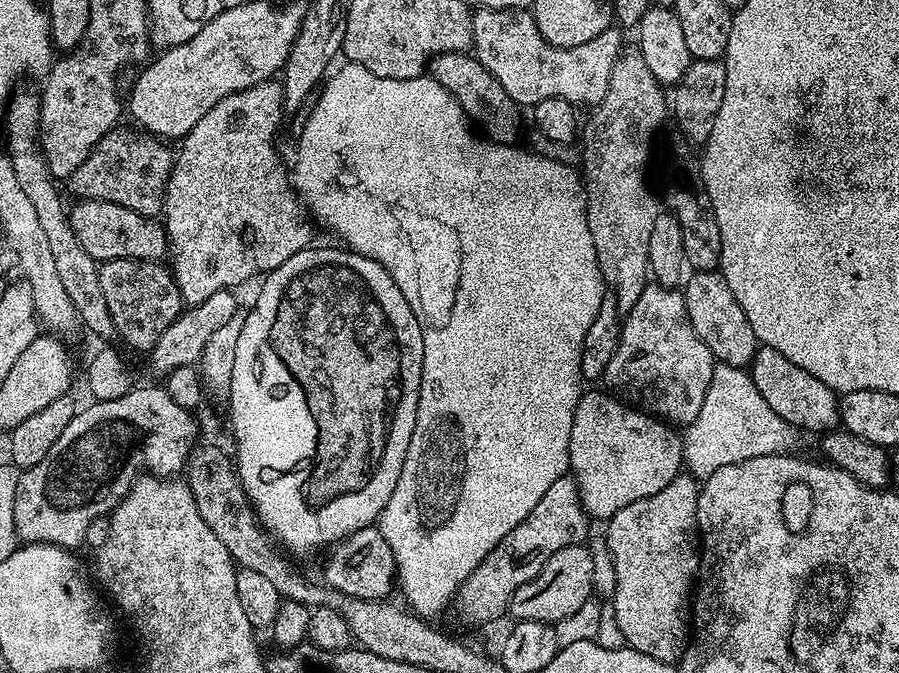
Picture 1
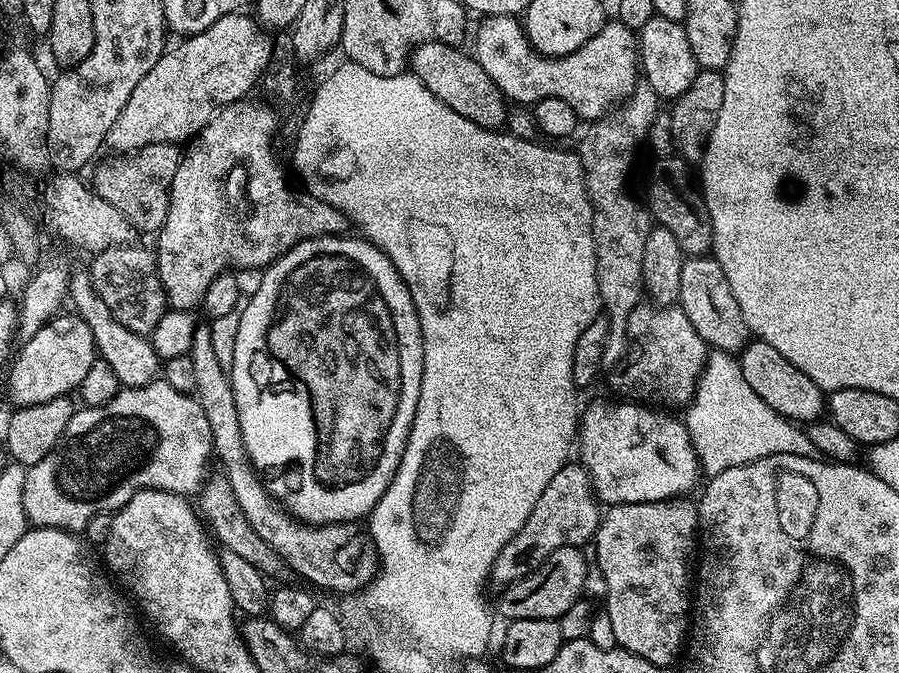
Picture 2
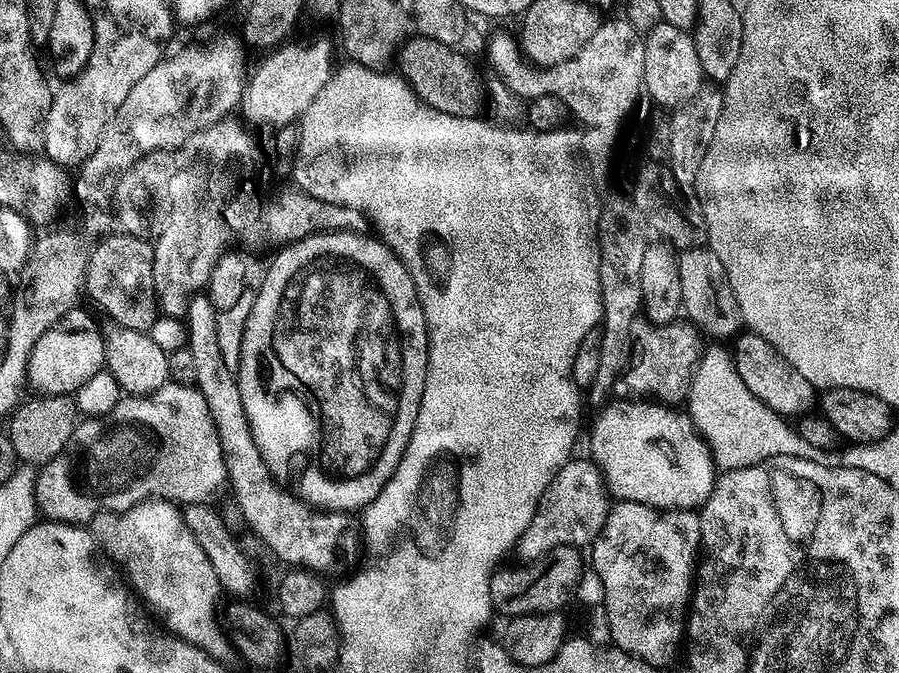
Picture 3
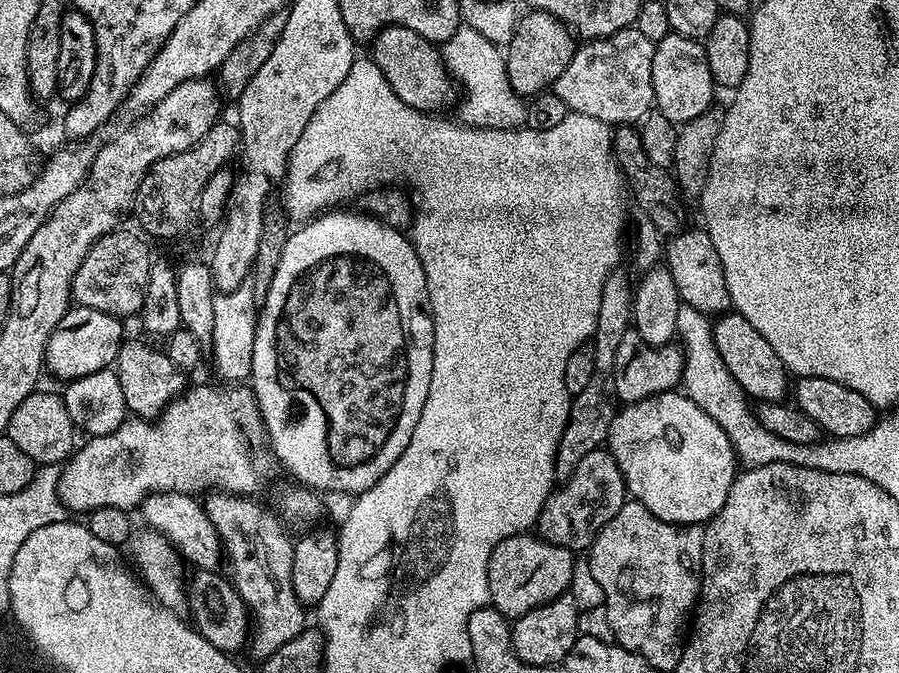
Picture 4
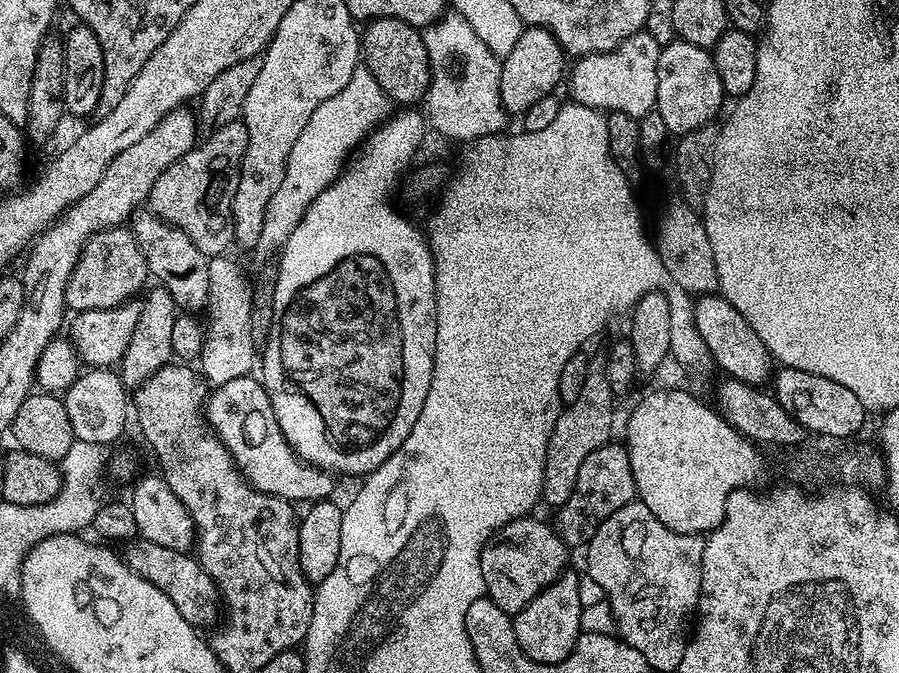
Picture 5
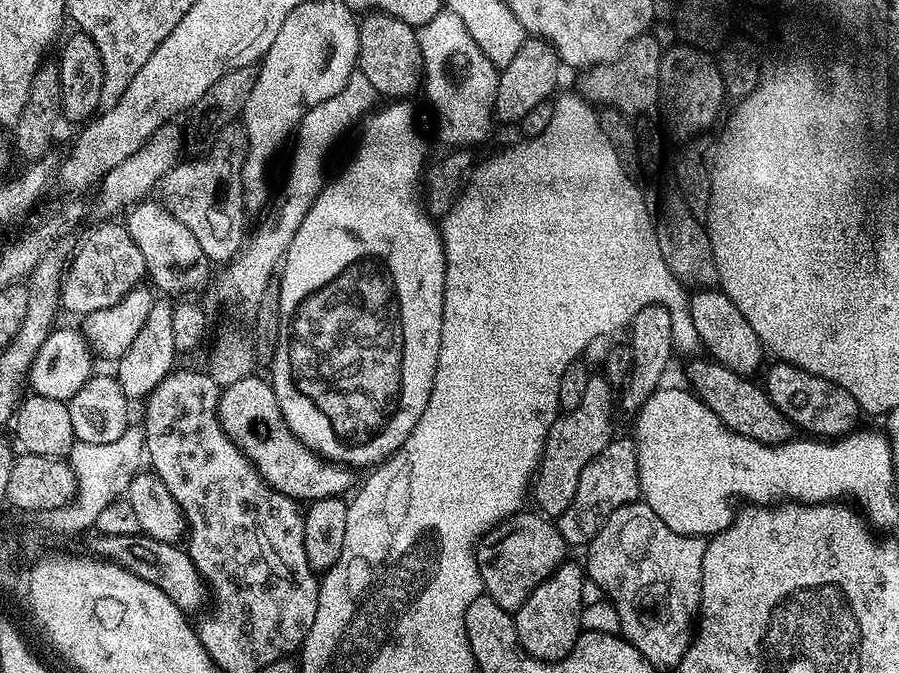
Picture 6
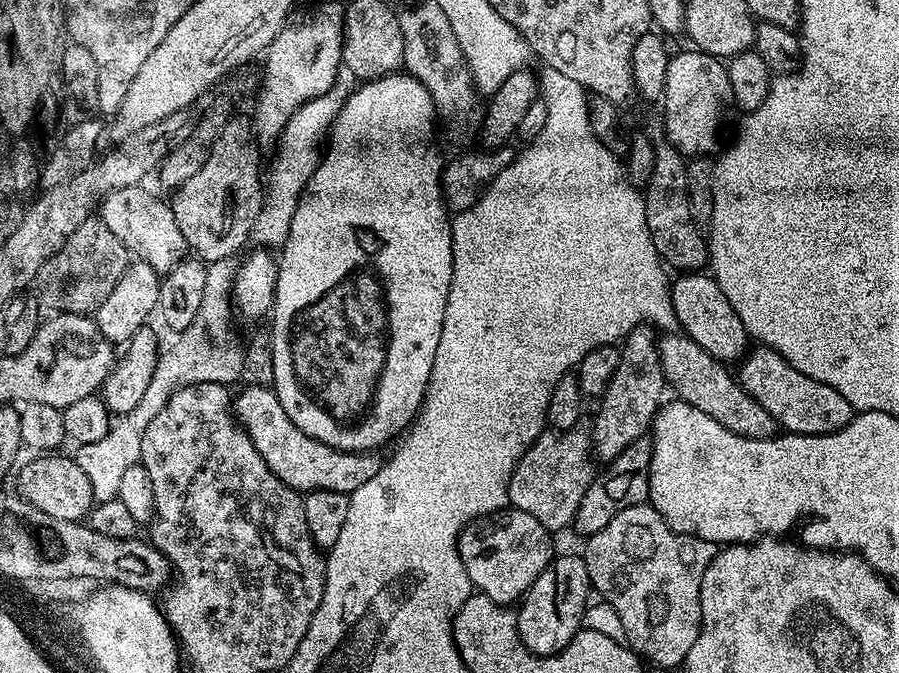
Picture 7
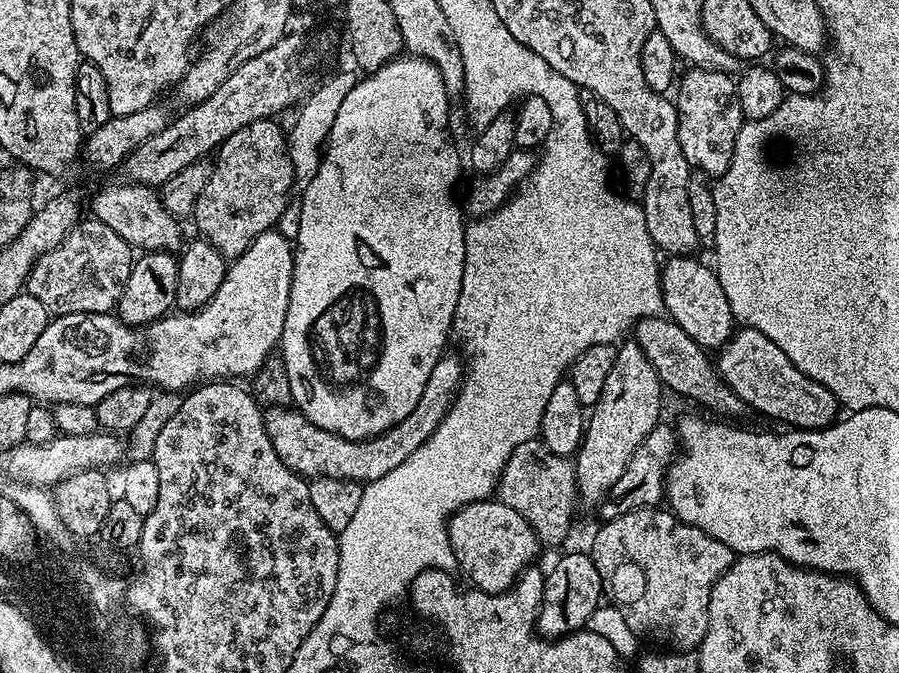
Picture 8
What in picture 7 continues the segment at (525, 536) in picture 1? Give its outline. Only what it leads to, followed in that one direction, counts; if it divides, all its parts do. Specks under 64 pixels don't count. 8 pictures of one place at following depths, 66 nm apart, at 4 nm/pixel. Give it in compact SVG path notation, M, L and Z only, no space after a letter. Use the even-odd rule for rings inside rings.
M641 438L630 442L626 450L618 458L614 458L607 465L604 473L597 475L591 481L582 494L582 502L576 511L574 528L581 532L584 538L598 534L614 514L626 510L632 504L643 504L648 499L648 471L650 470L650 458L652 457L652 441L648 438Z

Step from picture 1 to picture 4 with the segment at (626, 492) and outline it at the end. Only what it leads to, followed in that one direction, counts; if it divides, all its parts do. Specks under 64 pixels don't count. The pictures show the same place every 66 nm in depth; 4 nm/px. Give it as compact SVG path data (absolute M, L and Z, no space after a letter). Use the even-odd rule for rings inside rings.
M680 390L648 396L637 404L624 404L612 419L606 448L614 462L618 462L627 495L635 503L646 506L654 518L671 524L707 525L718 510L722 510L726 494L738 475L736 451L730 438L726 438L722 428Z

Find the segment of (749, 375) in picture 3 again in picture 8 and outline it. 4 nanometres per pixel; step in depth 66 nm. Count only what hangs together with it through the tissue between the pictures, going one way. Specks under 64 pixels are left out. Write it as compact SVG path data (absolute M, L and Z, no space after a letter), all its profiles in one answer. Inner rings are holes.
M673 256L667 261L669 264L663 265L660 285L664 312L705 350L719 350L736 331L738 321L730 310L730 302L726 302L726 290L722 290L722 282L718 282L715 271L696 259L692 256Z

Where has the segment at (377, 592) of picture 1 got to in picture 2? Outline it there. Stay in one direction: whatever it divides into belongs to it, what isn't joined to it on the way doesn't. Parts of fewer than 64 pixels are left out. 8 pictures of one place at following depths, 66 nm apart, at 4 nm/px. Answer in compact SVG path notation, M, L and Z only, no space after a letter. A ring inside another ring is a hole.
M197 325L190 353L194 362L194 378L198 399L206 414L206 422L210 422L215 459L224 463L223 475L228 479L230 489L241 506L242 514L246 516L255 534L281 556L296 576L301 576L301 581L313 580L317 589L329 588L332 592L359 592L364 585L375 580L380 567L381 557L376 555L376 543L368 534L352 536L353 525L348 522L305 524L289 515L284 505L268 493L265 481L258 475L251 458L248 457L242 426L238 422L238 406L232 389L232 377L226 371L226 367L218 362L211 338L209 325Z

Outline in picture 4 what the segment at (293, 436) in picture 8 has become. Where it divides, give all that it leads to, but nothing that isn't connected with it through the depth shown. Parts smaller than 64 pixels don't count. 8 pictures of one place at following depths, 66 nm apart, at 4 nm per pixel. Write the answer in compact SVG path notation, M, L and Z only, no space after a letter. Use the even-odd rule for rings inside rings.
M208 384L189 387L160 413L155 422L126 418L118 430L85 439L85 444L83 441L59 469L56 497L69 513L87 514L102 506L132 510L135 504L136 507L143 505L144 499L156 492L181 492L187 496L209 490L256 494L252 492L260 488L260 479L268 468L268 456L270 460L269 449L265 447L264 419L260 417L260 407L251 387L224 387L228 388L211 388Z

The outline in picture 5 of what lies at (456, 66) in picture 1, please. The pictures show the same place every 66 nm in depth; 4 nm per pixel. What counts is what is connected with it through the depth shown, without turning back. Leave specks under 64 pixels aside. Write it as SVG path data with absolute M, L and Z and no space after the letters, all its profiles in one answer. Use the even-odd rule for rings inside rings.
M380 16L377 20L369 20L365 28L368 29L363 29L362 32L363 67L368 68L370 74L374 74L378 86L382 86L389 101L396 103L397 100L400 106L416 106L416 103L419 105L428 95L428 88L431 85L431 66L428 65L427 50L421 29L389 16Z

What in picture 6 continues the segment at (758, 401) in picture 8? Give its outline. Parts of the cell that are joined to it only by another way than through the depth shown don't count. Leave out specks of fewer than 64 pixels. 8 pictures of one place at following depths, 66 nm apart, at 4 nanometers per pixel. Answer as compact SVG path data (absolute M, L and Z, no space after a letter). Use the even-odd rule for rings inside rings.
M772 362L767 365L763 373L762 387L764 392L786 414L786 418L801 433L811 434L816 438L839 438L848 435L857 427L856 419L862 416L858 402L845 388L830 382L826 378L818 378L801 368L795 368L792 364Z

